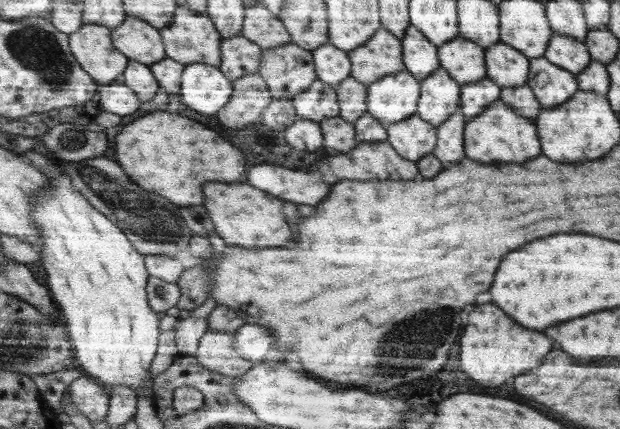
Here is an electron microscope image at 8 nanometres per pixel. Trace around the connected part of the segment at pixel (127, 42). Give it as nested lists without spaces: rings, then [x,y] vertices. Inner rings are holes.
[[[141,19],[126,20],[114,29],[113,37],[115,47],[130,60],[151,65],[167,56],[162,34]]]

